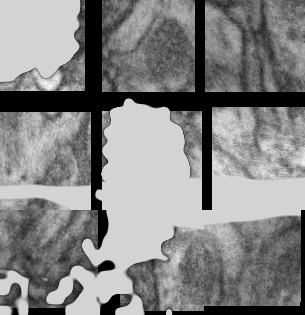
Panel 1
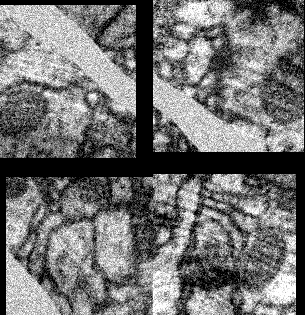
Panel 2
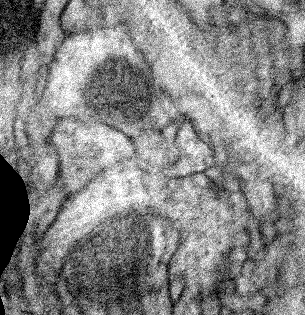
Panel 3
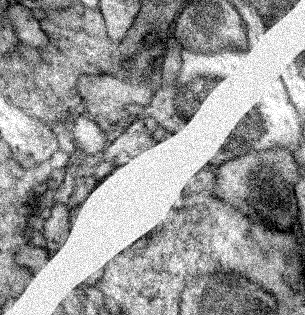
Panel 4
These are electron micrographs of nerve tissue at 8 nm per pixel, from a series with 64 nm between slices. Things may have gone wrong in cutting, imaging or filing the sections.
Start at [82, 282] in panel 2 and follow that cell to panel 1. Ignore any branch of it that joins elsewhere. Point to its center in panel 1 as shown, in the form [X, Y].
[187, 31]

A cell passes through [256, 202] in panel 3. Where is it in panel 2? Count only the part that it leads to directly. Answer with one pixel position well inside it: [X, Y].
[196, 63]

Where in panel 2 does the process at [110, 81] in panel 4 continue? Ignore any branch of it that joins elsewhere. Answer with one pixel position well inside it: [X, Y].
[112, 244]

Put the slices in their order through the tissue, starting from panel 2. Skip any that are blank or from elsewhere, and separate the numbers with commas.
2, 1, 3, 4

